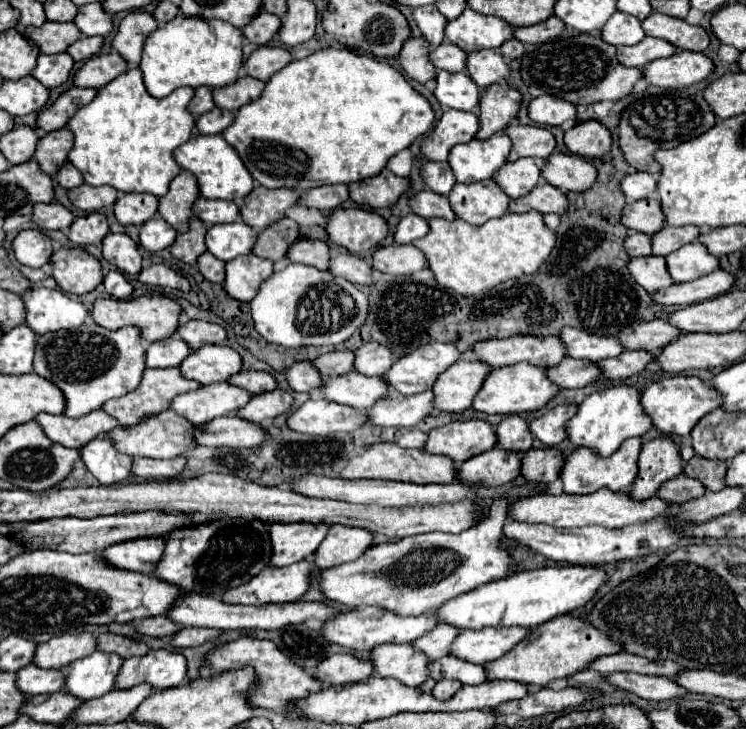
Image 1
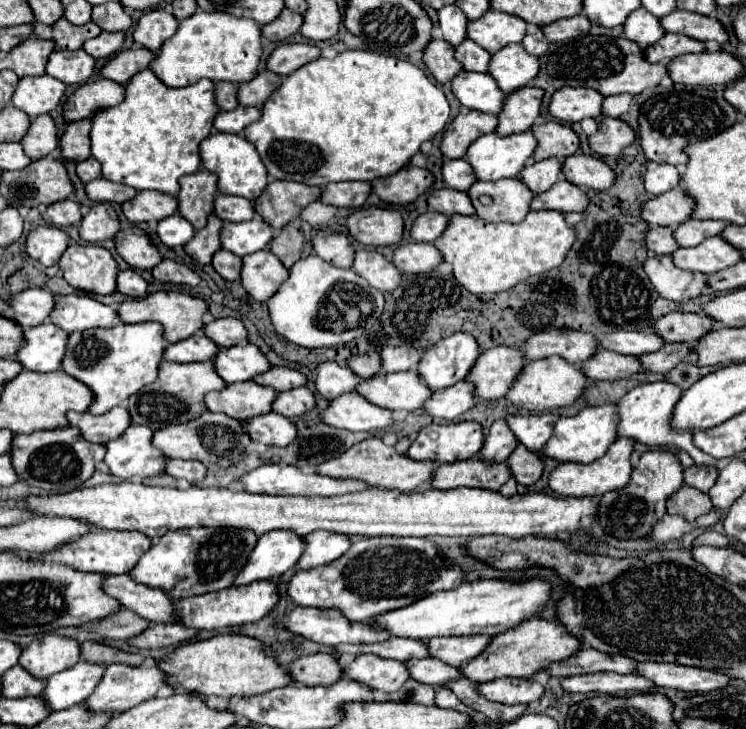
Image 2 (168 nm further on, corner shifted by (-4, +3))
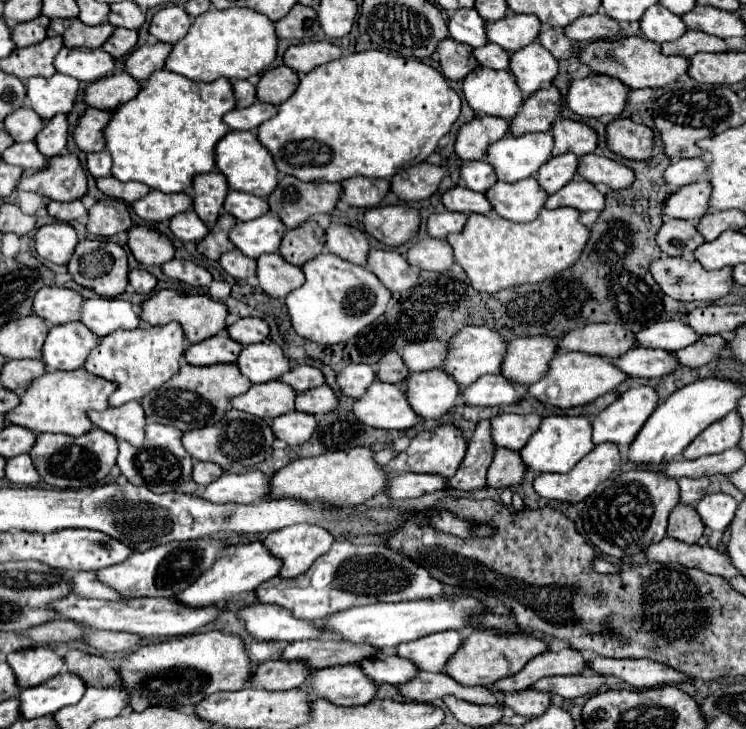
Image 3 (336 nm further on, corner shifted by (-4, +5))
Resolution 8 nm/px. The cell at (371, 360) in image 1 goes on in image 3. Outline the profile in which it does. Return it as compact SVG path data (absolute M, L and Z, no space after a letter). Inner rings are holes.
M437 340L407 344L401 356L405 364L409 366L409 372L425 372L433 368L443 368L443 362L447 358L447 344Z

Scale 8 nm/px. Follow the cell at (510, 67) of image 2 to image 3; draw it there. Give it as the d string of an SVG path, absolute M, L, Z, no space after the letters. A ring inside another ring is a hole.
M533 42L511 56L511 72L515 72L521 92L531 96L555 80L559 66L549 50L545 50L539 42Z

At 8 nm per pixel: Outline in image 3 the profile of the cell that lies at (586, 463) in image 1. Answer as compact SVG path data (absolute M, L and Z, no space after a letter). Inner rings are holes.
M599 444L583 460L579 460L579 464L569 474L539 474L533 482L533 488L539 496L543 496L547 500L575 504L575 502L585 500L603 480L607 480L613 474L619 460L621 460L621 456L619 456L619 450L615 444Z

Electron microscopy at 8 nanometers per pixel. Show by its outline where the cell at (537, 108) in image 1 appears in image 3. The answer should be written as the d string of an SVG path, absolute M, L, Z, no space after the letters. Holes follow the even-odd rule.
M595 74L571 82L567 106L583 118L619 116L627 106L629 92L631 88L627 88L621 80Z

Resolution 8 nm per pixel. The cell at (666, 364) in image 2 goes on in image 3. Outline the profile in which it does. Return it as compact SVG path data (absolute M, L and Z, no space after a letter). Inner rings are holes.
M719 334L701 336L695 344L691 344L691 348L683 348L683 350L675 352L675 356L683 366L701 368L701 366L709 364L711 360L715 360L725 348L727 348L727 340L723 336L719 336Z

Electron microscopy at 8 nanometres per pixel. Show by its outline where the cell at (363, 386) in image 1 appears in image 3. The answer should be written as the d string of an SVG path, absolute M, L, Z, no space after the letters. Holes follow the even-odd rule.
M443 370L417 372L407 378L407 398L423 418L443 418L453 410L461 386Z

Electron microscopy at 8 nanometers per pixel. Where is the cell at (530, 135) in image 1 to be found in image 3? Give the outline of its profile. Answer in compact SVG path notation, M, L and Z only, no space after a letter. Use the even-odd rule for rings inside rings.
M557 120L551 128L551 134L555 138L553 156L567 152L585 156L597 150L597 132L581 120Z

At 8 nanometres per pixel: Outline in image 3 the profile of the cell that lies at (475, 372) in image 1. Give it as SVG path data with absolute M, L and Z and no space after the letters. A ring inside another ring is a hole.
M551 336L517 338L507 346L507 360L503 362L503 376L515 376L523 384L533 384L549 372L549 362L559 352L559 344Z

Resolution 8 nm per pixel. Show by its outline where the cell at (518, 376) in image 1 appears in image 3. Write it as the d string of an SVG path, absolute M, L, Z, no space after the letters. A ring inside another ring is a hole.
M559 352L555 360L551 360L549 374L545 380L539 380L531 384L531 396L541 400L543 404L559 406L559 408L573 408L573 406L583 406L593 402L595 398L615 390L621 382L625 382L629 374L619 368L603 356L591 356L585 352Z

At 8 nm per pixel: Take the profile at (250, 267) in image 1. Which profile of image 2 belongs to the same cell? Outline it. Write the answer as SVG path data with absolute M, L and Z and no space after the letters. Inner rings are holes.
M259 250L243 258L241 286L251 298L265 302L267 298L271 298L271 294L275 294L287 274L289 270L279 262L275 254L271 254L269 250Z

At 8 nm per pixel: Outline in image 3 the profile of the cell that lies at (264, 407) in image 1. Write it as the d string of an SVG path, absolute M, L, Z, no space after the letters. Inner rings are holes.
M327 384L313 388L313 392L303 392L295 400L295 408L299 412L309 412L315 416L321 416L325 412L333 412L337 408L337 404L339 404L339 396Z

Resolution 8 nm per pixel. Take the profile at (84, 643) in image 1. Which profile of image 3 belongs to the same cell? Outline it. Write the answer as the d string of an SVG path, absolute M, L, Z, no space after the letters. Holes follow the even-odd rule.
M27 648L7 654L7 664L13 668L19 688L39 686L63 668L63 660L51 648Z

